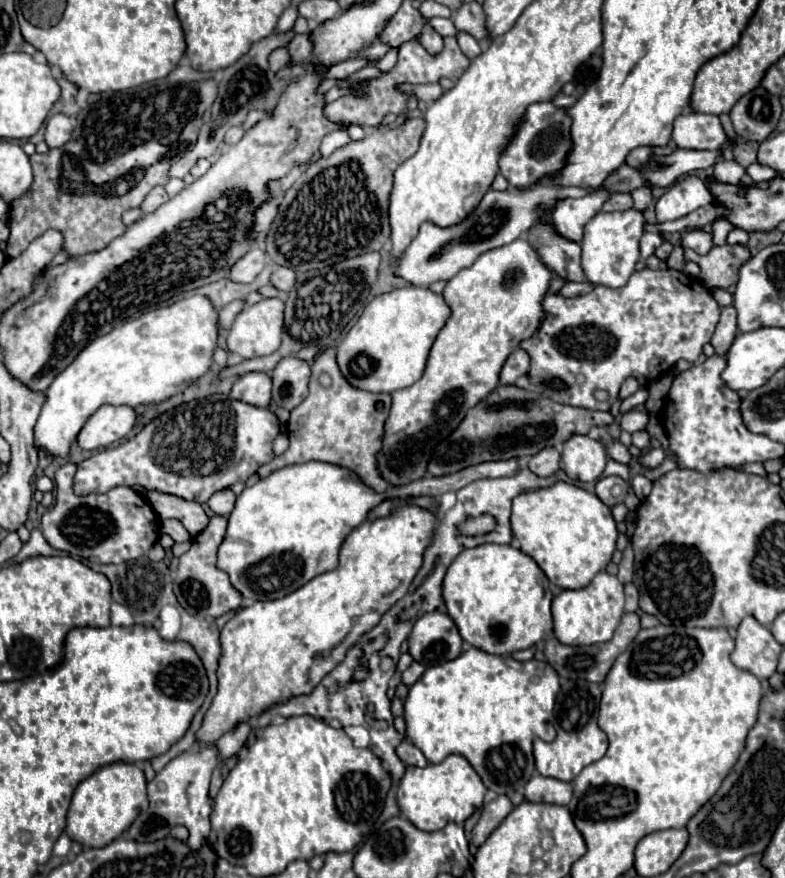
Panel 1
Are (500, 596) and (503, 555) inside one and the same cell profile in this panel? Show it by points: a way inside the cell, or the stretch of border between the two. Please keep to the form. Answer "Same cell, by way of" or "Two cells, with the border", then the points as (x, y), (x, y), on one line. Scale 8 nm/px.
Same cell, by way of (501, 576)

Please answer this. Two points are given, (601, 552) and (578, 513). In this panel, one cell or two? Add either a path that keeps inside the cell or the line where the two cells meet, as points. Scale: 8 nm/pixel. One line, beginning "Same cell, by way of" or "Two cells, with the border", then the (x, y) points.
Same cell, by way of (571, 540)

